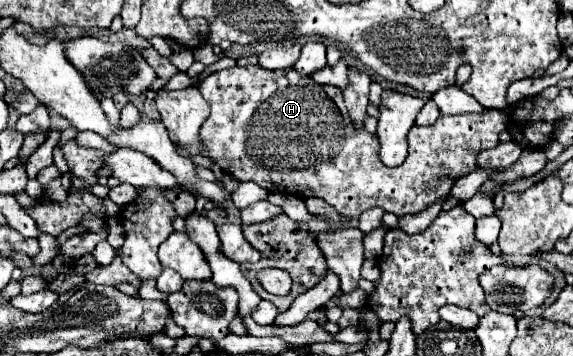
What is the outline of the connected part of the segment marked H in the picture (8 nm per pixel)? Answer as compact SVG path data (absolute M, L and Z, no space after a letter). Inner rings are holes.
M232 66L210 74L198 88L212 110L200 128L202 156L212 158L224 172L240 182L256 182L268 192L324 198L338 214L348 218L358 218L364 210L374 206L396 216L424 210L426 204L446 196L460 176L476 170L476 154L484 148L494 148L498 134L504 130L504 124L508 124L508 116L502 110L486 110L482 114L440 116L436 124L428 128L412 126L408 132L408 156L404 164L388 168L380 164L376 136L366 130L356 132L350 118L340 116L324 88L308 76L300 76L294 68L264 72L260 66Z

